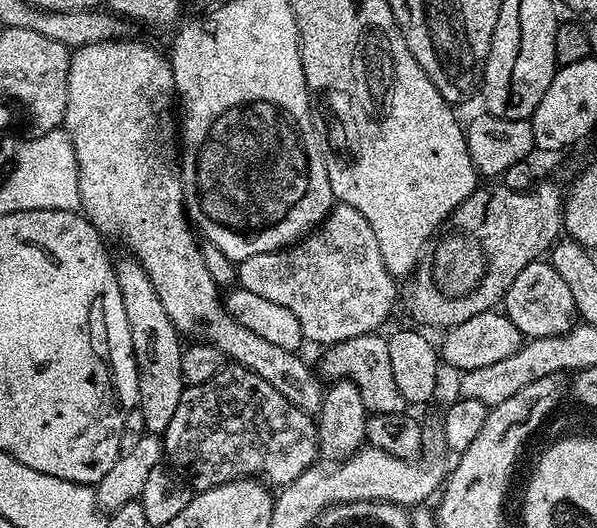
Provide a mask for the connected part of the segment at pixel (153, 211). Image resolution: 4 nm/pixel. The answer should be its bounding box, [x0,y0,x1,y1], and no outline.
[62,41,325,413]

